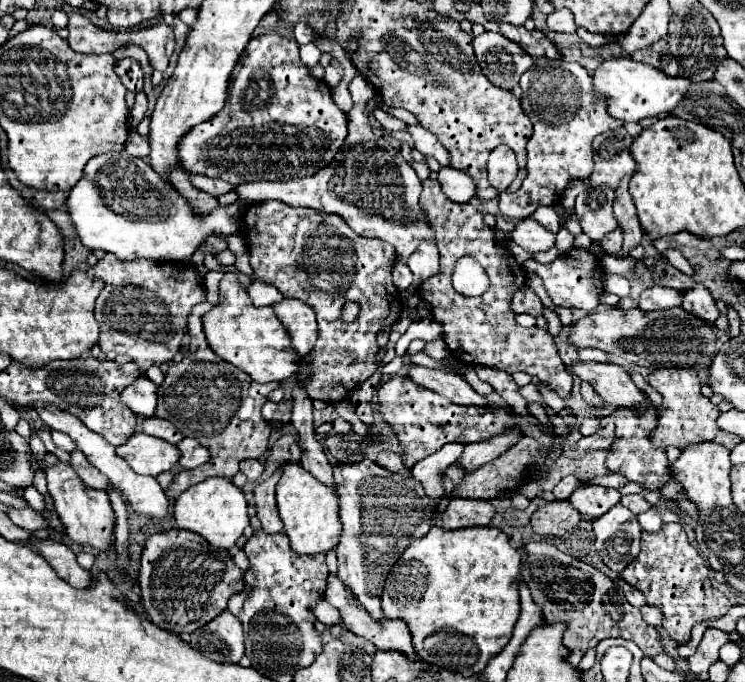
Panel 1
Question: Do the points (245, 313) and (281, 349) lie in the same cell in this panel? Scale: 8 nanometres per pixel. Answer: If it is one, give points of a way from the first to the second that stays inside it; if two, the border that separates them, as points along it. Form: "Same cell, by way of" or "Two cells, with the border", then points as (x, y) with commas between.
Same cell, by way of (264, 327)

